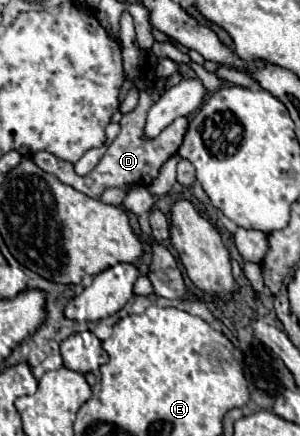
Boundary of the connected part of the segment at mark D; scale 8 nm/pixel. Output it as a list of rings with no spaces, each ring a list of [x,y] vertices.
[[[157,81],[155,83],[155,91],[153,93],[145,93],[141,91],[141,97],[139,97],[139,103],[137,107],[123,115],[121,117],[121,133],[117,135],[117,139],[107,147],[107,153],[103,155],[103,159],[97,163],[97,167],[85,175],[85,177],[79,177],[75,175],[73,171],[73,165],[67,163],[67,161],[61,161],[57,157],[53,157],[51,153],[45,153],[45,151],[39,151],[35,153],[31,159],[37,167],[41,167],[43,171],[47,173],[53,173],[59,181],[63,181],[65,185],[71,185],[73,189],[89,195],[89,197],[99,197],[107,187],[119,187],[119,185],[129,185],[129,183],[149,183],[151,179],[157,177],[159,173],[159,167],[167,161],[167,157],[171,157],[173,153],[177,153],[181,141],[183,141],[183,135],[187,131],[187,119],[185,117],[179,117],[175,119],[175,123],[171,123],[157,139],[153,141],[147,141],[143,139],[143,119],[147,117],[147,111],[149,107],[159,99],[159,95],[163,93],[163,81]]]

